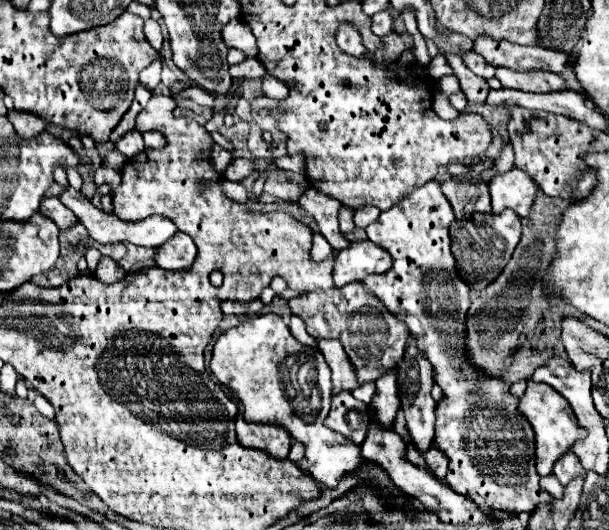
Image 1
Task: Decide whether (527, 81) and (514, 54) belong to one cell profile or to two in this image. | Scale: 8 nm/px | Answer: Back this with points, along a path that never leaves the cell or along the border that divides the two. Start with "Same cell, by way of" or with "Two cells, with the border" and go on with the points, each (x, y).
Two cells, with the border (496, 67), (508, 68), (509, 70), (517, 72), (545, 71), (554, 72), (556, 75), (562, 75)

